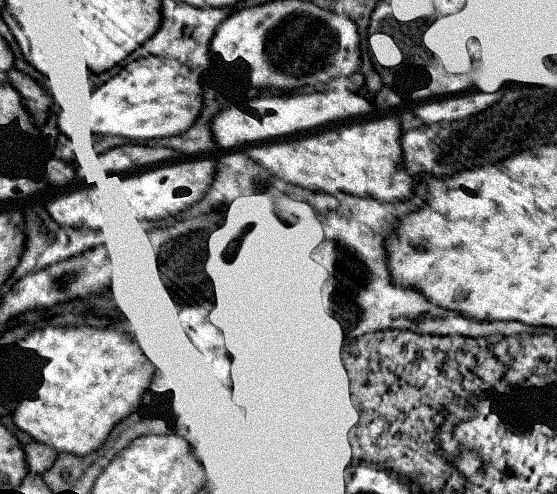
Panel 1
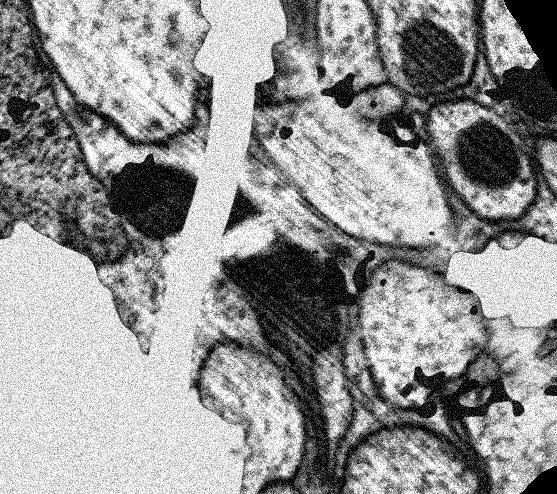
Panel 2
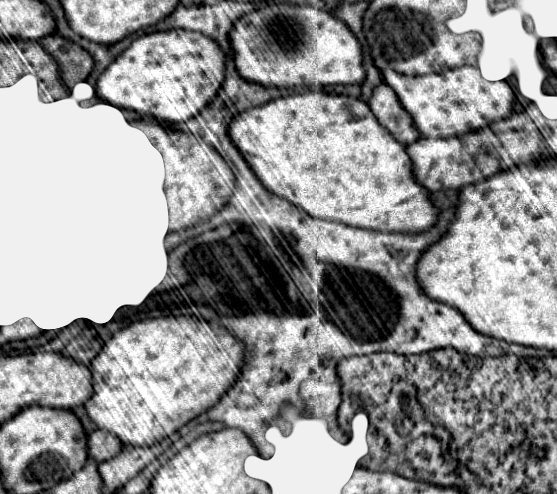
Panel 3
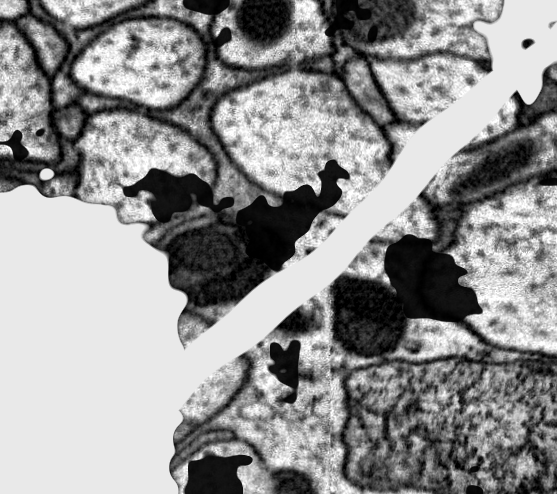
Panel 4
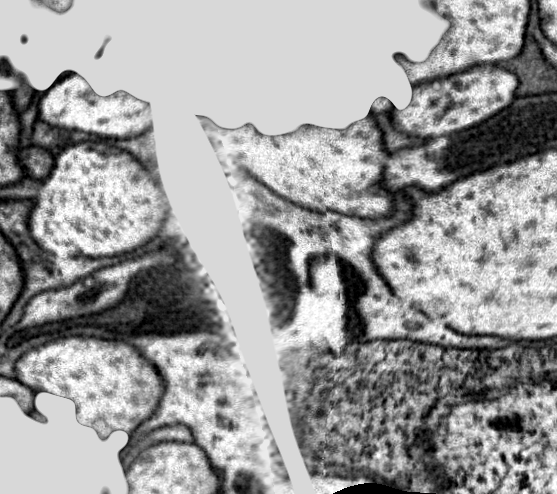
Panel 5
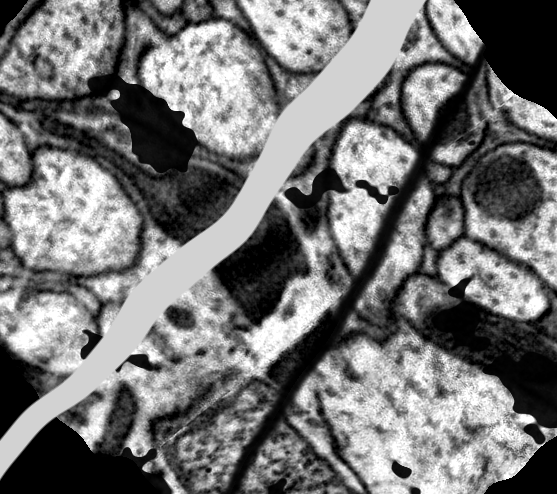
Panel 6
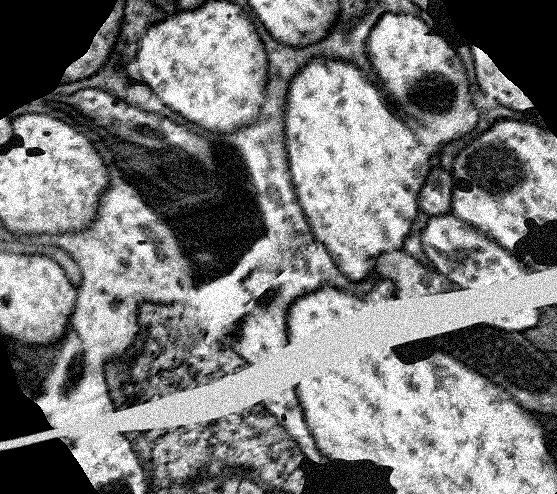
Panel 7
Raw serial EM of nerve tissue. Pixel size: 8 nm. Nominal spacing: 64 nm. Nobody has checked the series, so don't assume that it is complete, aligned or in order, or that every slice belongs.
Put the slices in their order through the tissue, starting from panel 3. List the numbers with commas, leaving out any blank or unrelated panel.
3, 4, 2, 6, 1, 5, 7

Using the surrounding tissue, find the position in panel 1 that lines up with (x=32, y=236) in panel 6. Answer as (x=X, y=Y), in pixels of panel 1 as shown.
(x=73, y=429)

